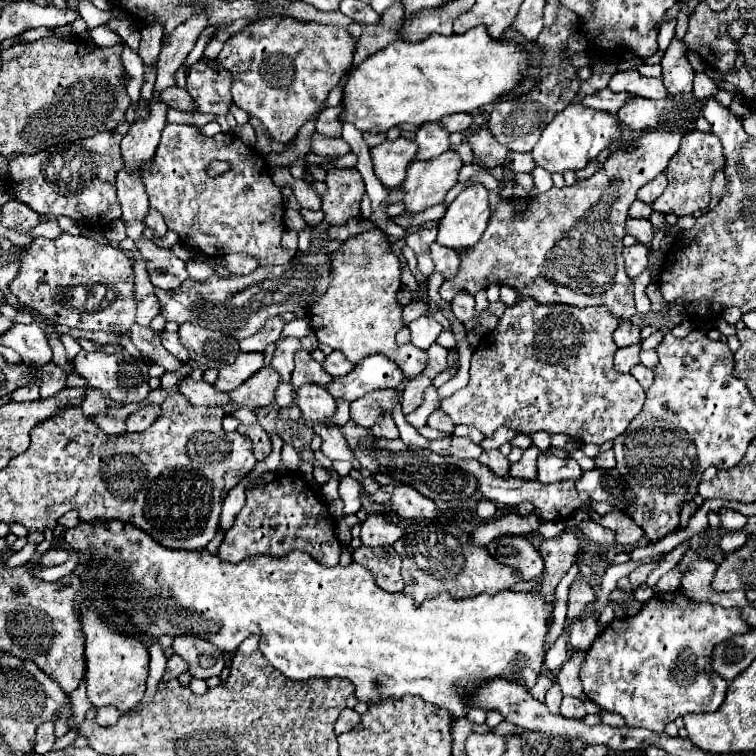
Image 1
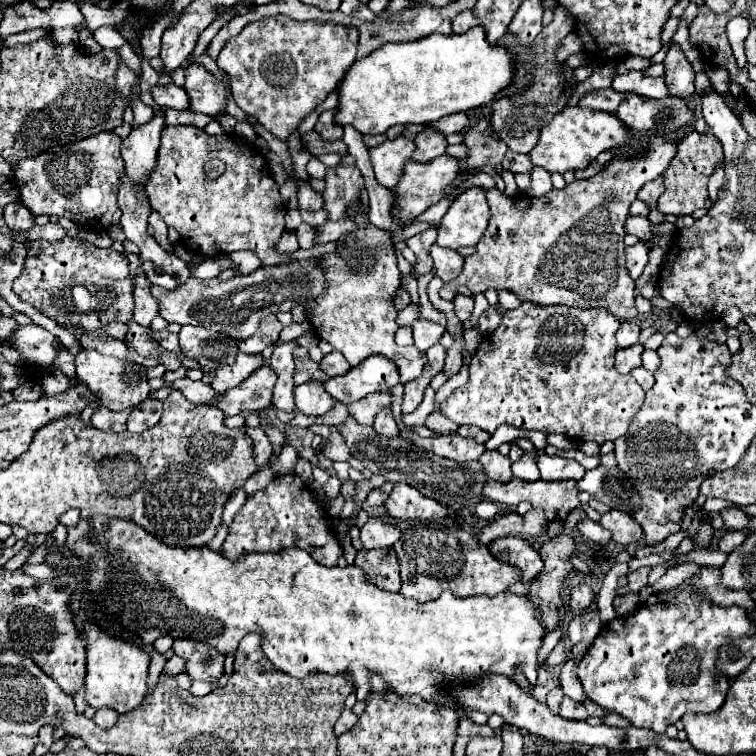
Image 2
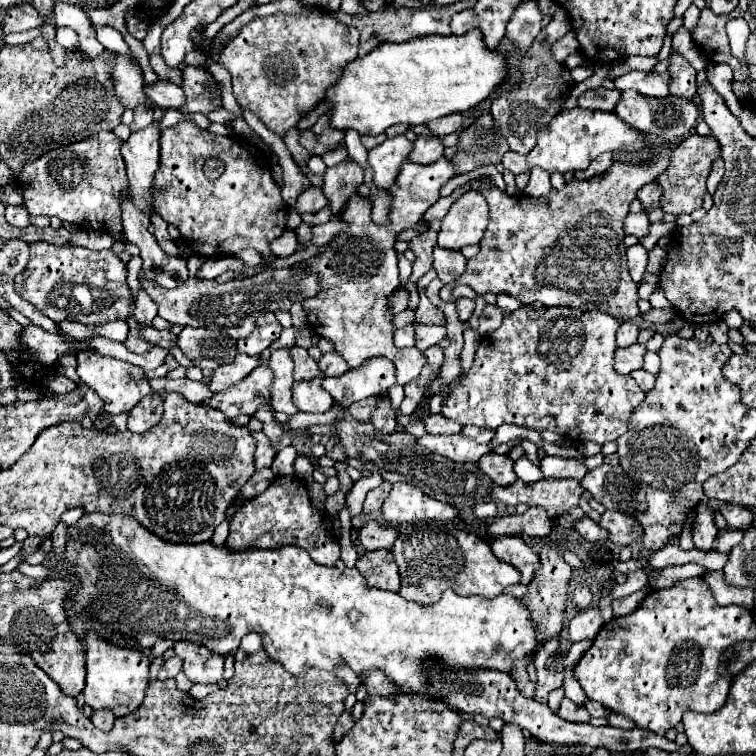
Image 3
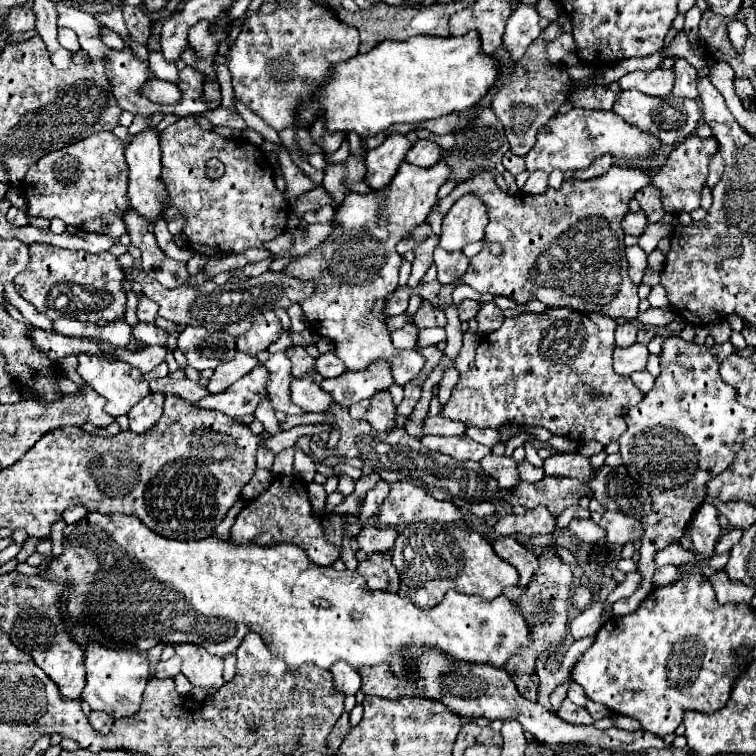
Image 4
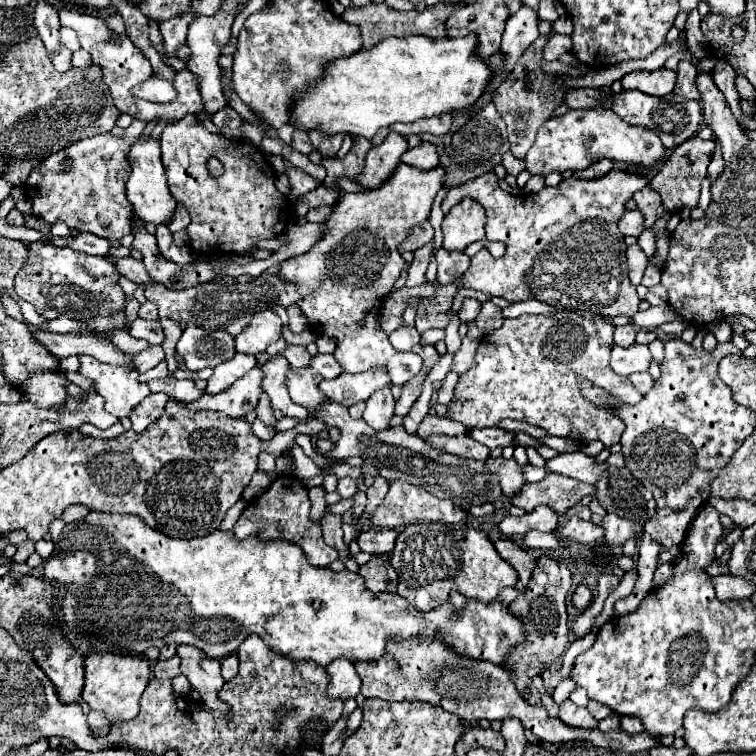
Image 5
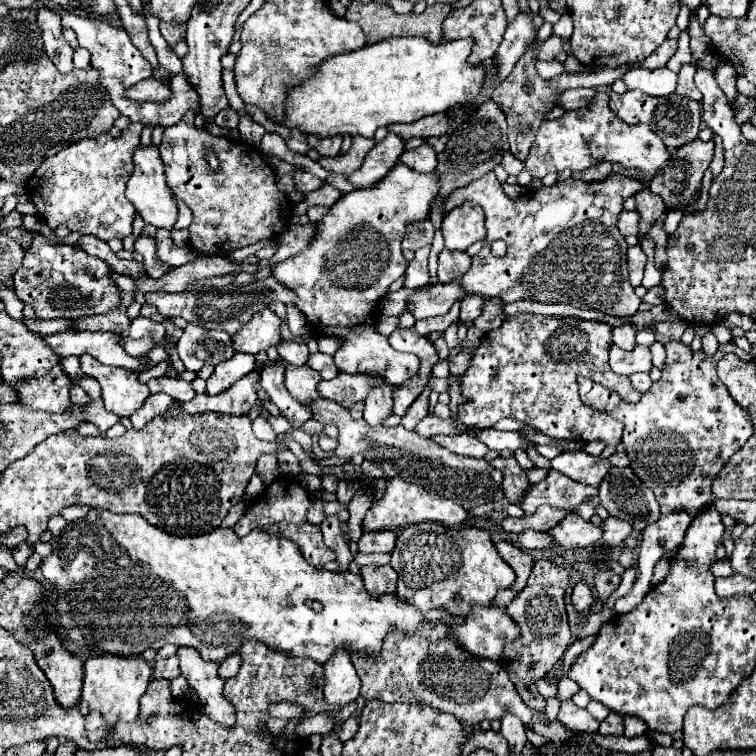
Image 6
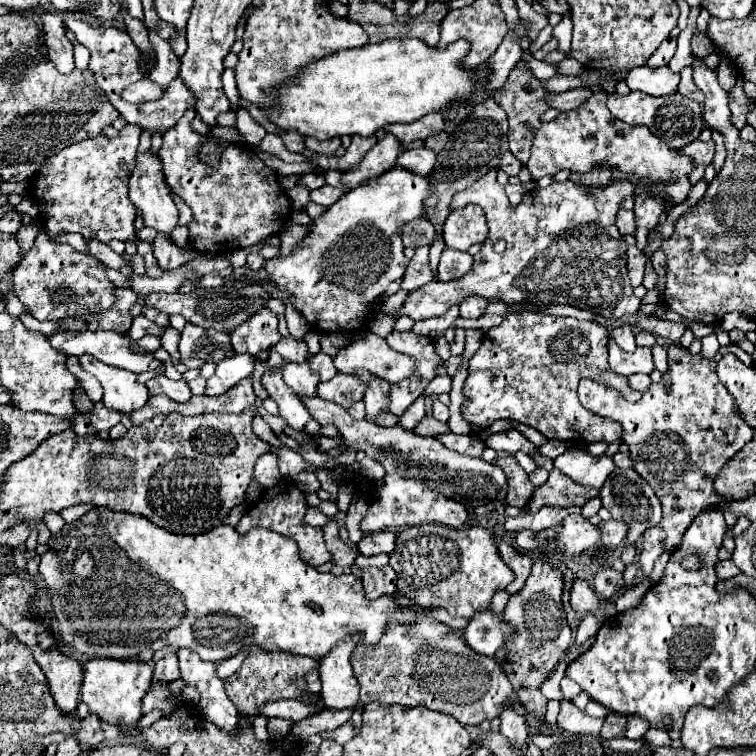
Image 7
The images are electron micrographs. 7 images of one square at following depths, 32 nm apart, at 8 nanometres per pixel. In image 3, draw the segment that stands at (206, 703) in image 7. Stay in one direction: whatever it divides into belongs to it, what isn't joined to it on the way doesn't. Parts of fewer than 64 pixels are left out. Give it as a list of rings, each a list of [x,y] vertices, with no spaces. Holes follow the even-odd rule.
[[[174,644],[174,652],[182,658],[182,672],[186,678],[196,684],[218,684],[222,682],[224,658],[208,652],[208,648],[198,644]]]

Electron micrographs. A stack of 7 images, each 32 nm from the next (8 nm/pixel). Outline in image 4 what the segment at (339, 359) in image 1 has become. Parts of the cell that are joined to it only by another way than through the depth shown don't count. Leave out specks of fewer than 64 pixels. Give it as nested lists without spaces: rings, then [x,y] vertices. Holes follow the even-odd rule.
[[[326,352],[326,354],[320,354],[316,360],[314,360],[314,368],[318,374],[322,374],[324,378],[336,378],[340,376],[346,368],[344,364],[340,364],[340,360],[336,360],[336,354],[334,352]]]

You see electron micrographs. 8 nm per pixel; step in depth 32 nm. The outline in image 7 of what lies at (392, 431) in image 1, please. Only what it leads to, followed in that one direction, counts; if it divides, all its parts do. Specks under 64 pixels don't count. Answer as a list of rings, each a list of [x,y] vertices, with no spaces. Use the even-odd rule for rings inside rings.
[[[354,370],[352,376],[360,378],[366,384],[366,394],[364,394],[366,420],[372,422],[378,412],[388,410],[388,388],[390,388],[390,384],[386,380],[382,380],[380,376],[374,376],[368,370]]]

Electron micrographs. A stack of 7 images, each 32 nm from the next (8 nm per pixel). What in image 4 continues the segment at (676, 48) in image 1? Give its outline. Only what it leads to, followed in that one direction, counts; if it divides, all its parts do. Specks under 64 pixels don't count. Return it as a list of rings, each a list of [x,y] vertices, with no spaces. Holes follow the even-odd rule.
[[[678,58],[674,64],[674,74],[676,74],[676,80],[674,80],[672,94],[696,100],[698,98],[698,90],[696,90],[698,72],[696,72],[696,68],[690,66],[684,58]]]

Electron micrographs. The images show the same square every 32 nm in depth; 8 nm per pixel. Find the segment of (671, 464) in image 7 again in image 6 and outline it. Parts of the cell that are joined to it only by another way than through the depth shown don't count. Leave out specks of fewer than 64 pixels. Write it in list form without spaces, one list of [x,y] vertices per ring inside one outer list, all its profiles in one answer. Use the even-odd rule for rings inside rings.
[[[668,342],[666,352],[668,358],[662,378],[652,384],[652,388],[644,392],[636,404],[624,402],[616,392],[588,378],[580,380],[580,400],[592,410],[606,412],[624,424],[622,442],[626,446],[626,454],[630,456],[630,466],[640,480],[650,484],[662,510],[660,520],[642,534],[638,552],[640,576],[632,590],[616,600],[614,610],[618,614],[632,612],[642,602],[652,588],[654,564],[664,552],[680,548],[684,532],[694,516],[714,502],[712,480],[730,460],[730,456],[738,452],[752,436],[748,412],[744,412],[732,400],[728,388],[724,388],[716,376],[716,364],[728,352],[734,352],[740,359],[749,362],[752,358],[744,350],[740,350],[734,342],[728,342],[722,344],[714,356],[706,356],[702,350],[692,352],[682,342]]]

